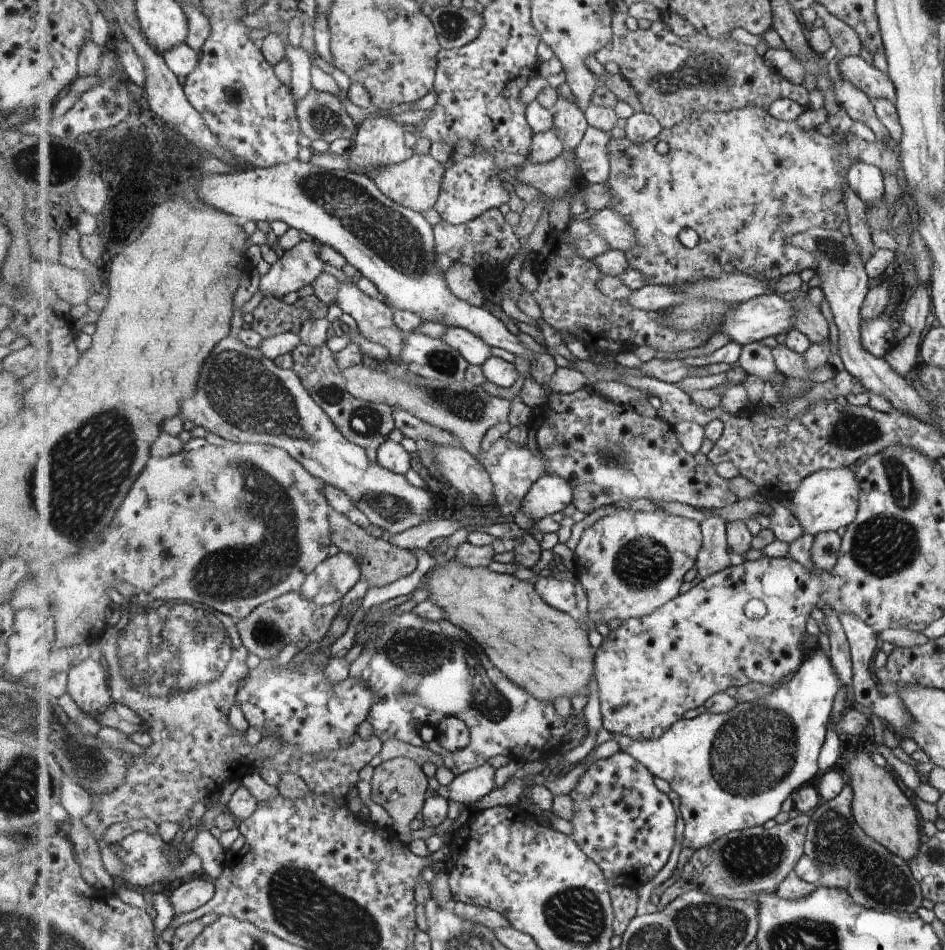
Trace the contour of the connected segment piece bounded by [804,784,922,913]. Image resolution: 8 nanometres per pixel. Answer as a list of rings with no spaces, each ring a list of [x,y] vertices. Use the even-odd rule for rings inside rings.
[[[846,784],[841,794],[833,800],[823,800],[811,812],[812,821],[806,836],[805,855],[813,859],[821,873],[819,885],[847,891],[854,901],[861,906],[878,911],[905,911],[915,912],[920,906],[922,894],[920,884],[913,878],[907,862],[896,854],[889,852],[880,842],[866,833],[866,830],[857,822],[852,809],[854,790]]]

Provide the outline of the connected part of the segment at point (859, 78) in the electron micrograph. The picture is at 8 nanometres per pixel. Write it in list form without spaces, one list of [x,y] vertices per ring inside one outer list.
[[[858,55],[844,57],[837,67],[841,78],[865,91],[871,100],[884,98],[895,102],[896,94],[888,75],[875,69],[872,64],[867,64],[863,58]]]

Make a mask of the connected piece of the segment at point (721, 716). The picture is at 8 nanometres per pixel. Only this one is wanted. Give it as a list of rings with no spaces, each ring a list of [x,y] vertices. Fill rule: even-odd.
[[[813,650],[811,654],[807,655],[807,658],[803,661],[802,667],[792,675],[788,680],[785,680],[779,686],[776,687],[771,694],[766,698],[759,699],[752,703],[738,704],[733,710],[726,713],[709,713],[707,710],[705,713],[697,715],[694,719],[683,719],[675,723],[661,738],[658,739],[645,739],[642,741],[636,741],[625,735],[615,735],[614,739],[619,742],[621,750],[631,753],[639,762],[647,765],[650,771],[655,776],[660,777],[668,782],[671,789],[675,791],[681,802],[681,814],[683,820],[685,820],[685,831],[683,833],[683,842],[681,842],[683,848],[691,847],[695,850],[700,849],[702,846],[707,846],[712,842],[715,842],[718,838],[725,836],[727,833],[733,831],[740,831],[748,829],[749,827],[756,827],[765,824],[767,820],[771,818],[775,819],[783,808],[783,802],[787,798],[793,797],[795,790],[799,790],[802,786],[809,785],[810,781],[815,776],[820,775],[822,772],[819,769],[819,754],[823,750],[823,744],[825,744],[825,734],[827,734],[827,724],[831,720],[831,712],[833,712],[833,702],[835,702],[835,696],[837,696],[837,690],[841,686],[840,678],[835,672],[835,668],[830,658],[827,658],[821,650],[815,652]]]

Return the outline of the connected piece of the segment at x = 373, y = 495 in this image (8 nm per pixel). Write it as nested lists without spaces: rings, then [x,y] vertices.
[[[255,266],[250,273],[243,273],[237,296],[235,296],[235,316],[232,318],[230,335],[214,348],[203,364],[198,380],[198,394],[181,404],[181,418],[192,421],[224,439],[262,445],[273,445],[290,452],[313,476],[323,479],[327,485],[336,486],[349,495],[355,506],[364,512],[373,525],[383,529],[386,534],[396,535],[407,529],[419,526],[426,518],[435,513],[435,498],[429,490],[415,487],[406,475],[393,472],[378,462],[372,461],[367,451],[358,444],[353,444],[337,428],[331,417],[315,402],[309,389],[302,383],[302,378],[295,369],[284,369],[274,360],[267,358],[259,349],[248,347],[239,337],[245,324],[242,308],[260,290],[262,275]]]

